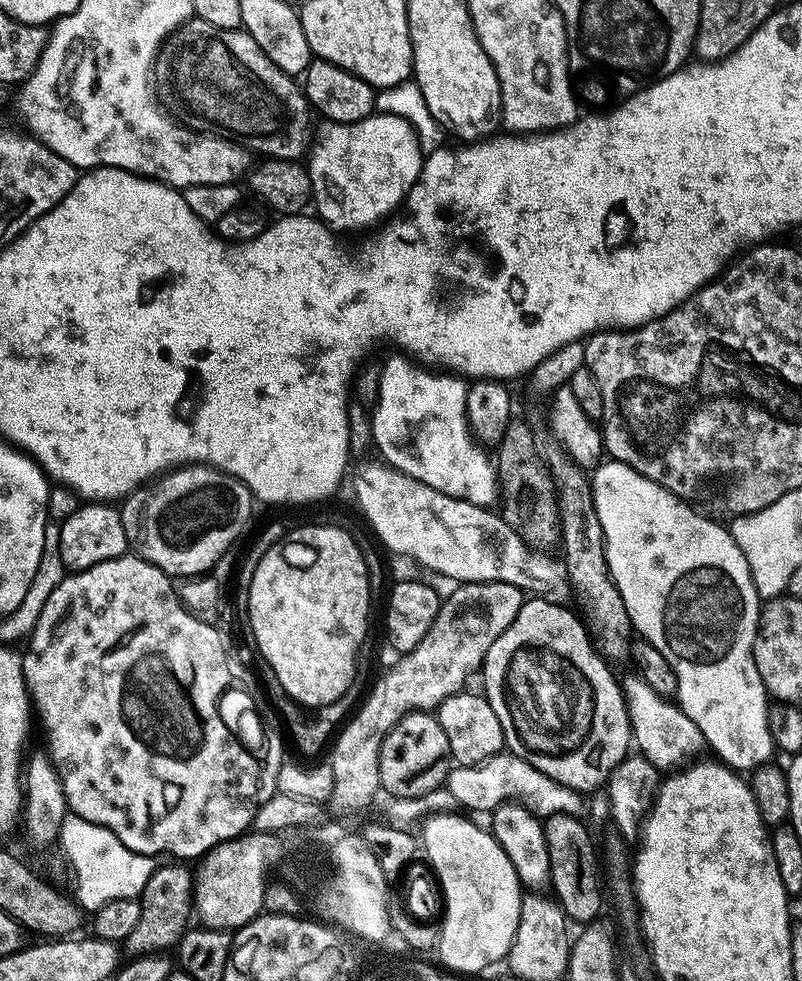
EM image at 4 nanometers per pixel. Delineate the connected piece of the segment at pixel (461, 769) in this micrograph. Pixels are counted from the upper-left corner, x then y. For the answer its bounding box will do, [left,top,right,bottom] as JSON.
[446,752,585,818]

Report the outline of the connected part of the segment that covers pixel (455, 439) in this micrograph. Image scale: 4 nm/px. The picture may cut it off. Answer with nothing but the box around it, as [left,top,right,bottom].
[370,355,498,508]

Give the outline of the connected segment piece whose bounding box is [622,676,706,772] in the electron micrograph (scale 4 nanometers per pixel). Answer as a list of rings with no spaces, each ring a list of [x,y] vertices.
[[[634,676],[622,682],[625,703],[628,706],[628,719],[632,726],[633,741],[639,753],[646,757],[655,768],[664,760],[664,772],[677,769],[680,765],[676,760],[668,760],[668,756],[683,756],[686,760],[705,749],[704,735],[684,711],[673,701],[660,696],[643,677]]]

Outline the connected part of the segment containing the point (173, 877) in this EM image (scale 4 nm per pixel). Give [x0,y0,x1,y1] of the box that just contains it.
[126,862,194,957]

